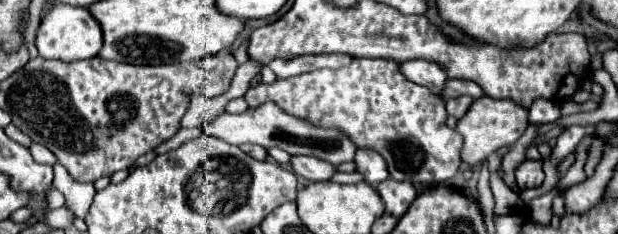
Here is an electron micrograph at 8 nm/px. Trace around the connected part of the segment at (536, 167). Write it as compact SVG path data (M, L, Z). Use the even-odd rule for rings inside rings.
M523 160L515 168L515 180L519 188L539 188L545 180L541 160Z

